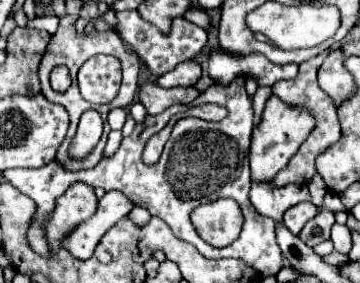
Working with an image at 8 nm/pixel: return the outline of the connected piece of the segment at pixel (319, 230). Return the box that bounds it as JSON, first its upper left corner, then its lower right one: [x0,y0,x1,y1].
[299,210,335,246]

